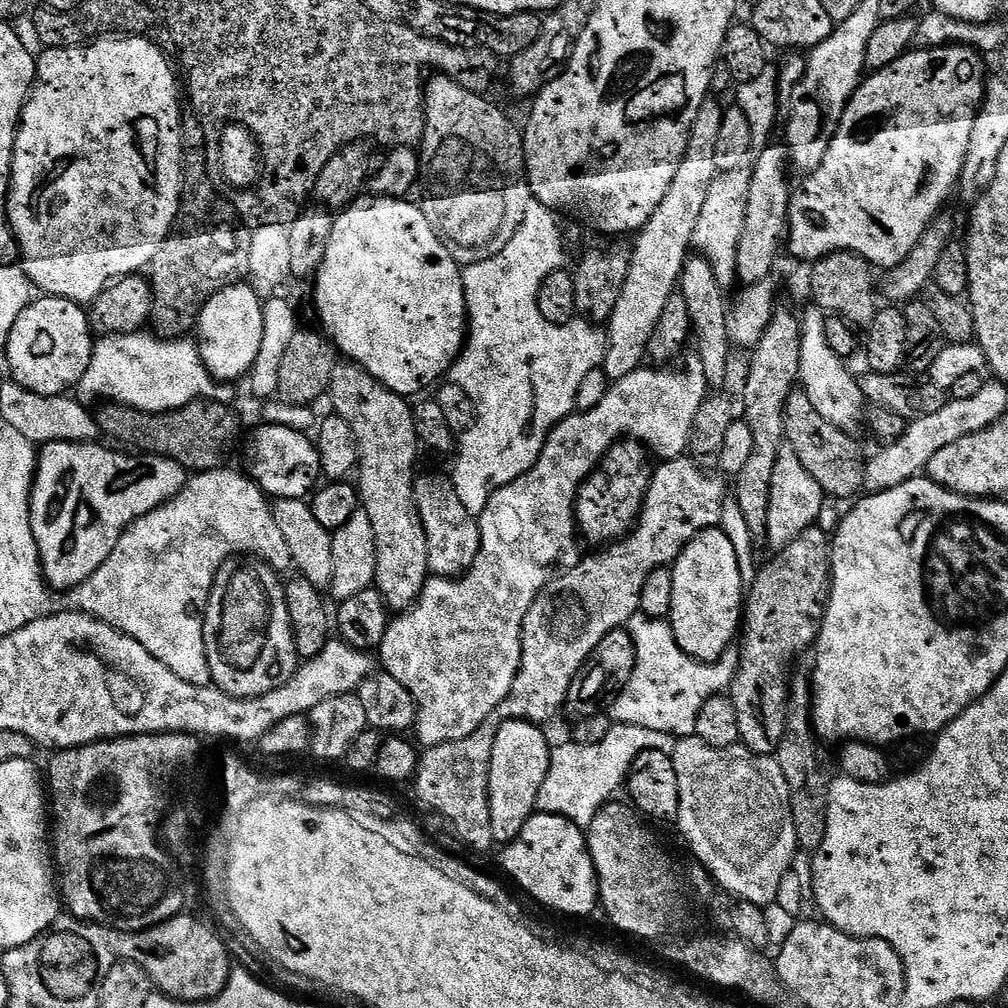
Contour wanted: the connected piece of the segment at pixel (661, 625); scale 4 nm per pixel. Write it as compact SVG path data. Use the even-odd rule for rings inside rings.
M637 614L628 619L627 631L632 633L636 647L636 665L630 682L618 694L610 709L610 715L618 724L642 726L646 730L658 730L673 738L695 733L698 714L711 696L719 696L731 689L740 664L735 651L727 651L715 663L704 663L688 656L680 648L667 619Z

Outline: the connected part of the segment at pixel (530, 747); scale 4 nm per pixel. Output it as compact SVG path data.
M505 720L494 738L494 750L488 771L488 801L492 838L497 845L507 846L520 837L524 824L537 811L538 792L546 782L552 761L552 748L539 723L526 720Z

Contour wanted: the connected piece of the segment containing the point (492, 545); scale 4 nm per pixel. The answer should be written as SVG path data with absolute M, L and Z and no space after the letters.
M692 358L685 368L672 368L676 366L641 366L636 371L626 374L626 378L615 381L609 387L605 397L592 409L588 411L573 411L562 422L558 422L553 426L551 434L546 438L542 454L538 458L538 462L526 474L522 474L518 479L510 481L504 488L497 488L496 492L488 500L488 505L478 517L480 525L480 552L476 555L476 560L468 567L468 571L463 573L459 578L449 578L446 576L432 576L424 583L424 589L420 591L420 596L416 599L416 603L411 608L401 611L400 616L391 621L385 637L382 638L378 647L380 660L384 663L383 671L393 679L397 680L406 691L408 691L413 702L416 704L416 720L414 725L414 733L418 739L424 743L425 749L433 748L439 744L446 742L458 742L462 738L466 738L470 734L474 734L474 730L478 730L478 726L482 726L482 722L486 722L486 718L490 718L490 714L494 714L494 710L506 698L506 694L510 694L510 690L514 686L514 678L520 669L520 659L522 658L522 630L524 629L524 619L530 610L530 606L538 598L538 594L547 586L548 581L553 579L554 571L552 567L556 563L564 564L560 566L571 566L576 563L581 555L580 548L576 545L578 541L578 529L576 526L576 496L580 493L580 487L587 481L600 466L600 461L604 459L604 455L613 448L613 446L625 439L635 438L643 442L650 449L653 457L660 456L661 461L679 460L689 451L689 440L691 438L691 430L694 426L695 414L698 413L699 407L702 406L705 397L710 392L710 381L706 378L702 362L698 358Z

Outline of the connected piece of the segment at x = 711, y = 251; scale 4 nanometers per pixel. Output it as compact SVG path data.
M745 169L733 172L721 172L710 186L710 194L706 194L706 202L702 206L702 215L698 217L698 226L694 226L692 248L711 264L716 280L721 286L736 284L736 255L738 254L738 238L742 234L742 222L746 222L746 198L750 194L749 173Z

